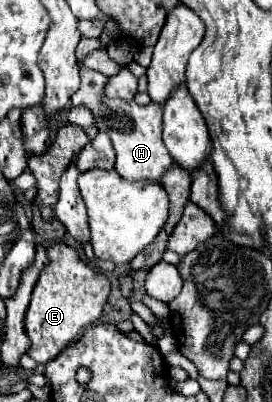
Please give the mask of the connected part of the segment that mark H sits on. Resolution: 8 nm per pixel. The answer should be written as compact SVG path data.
M80 71L80 87L72 95L72 105L88 105L96 113L96 125L106 131L116 149L116 171L128 181L160 181L160 177L172 167L172 157L162 141L162 107L156 103L140 107L138 103L126 103L120 99L106 99L102 95L106 75L98 71Z

